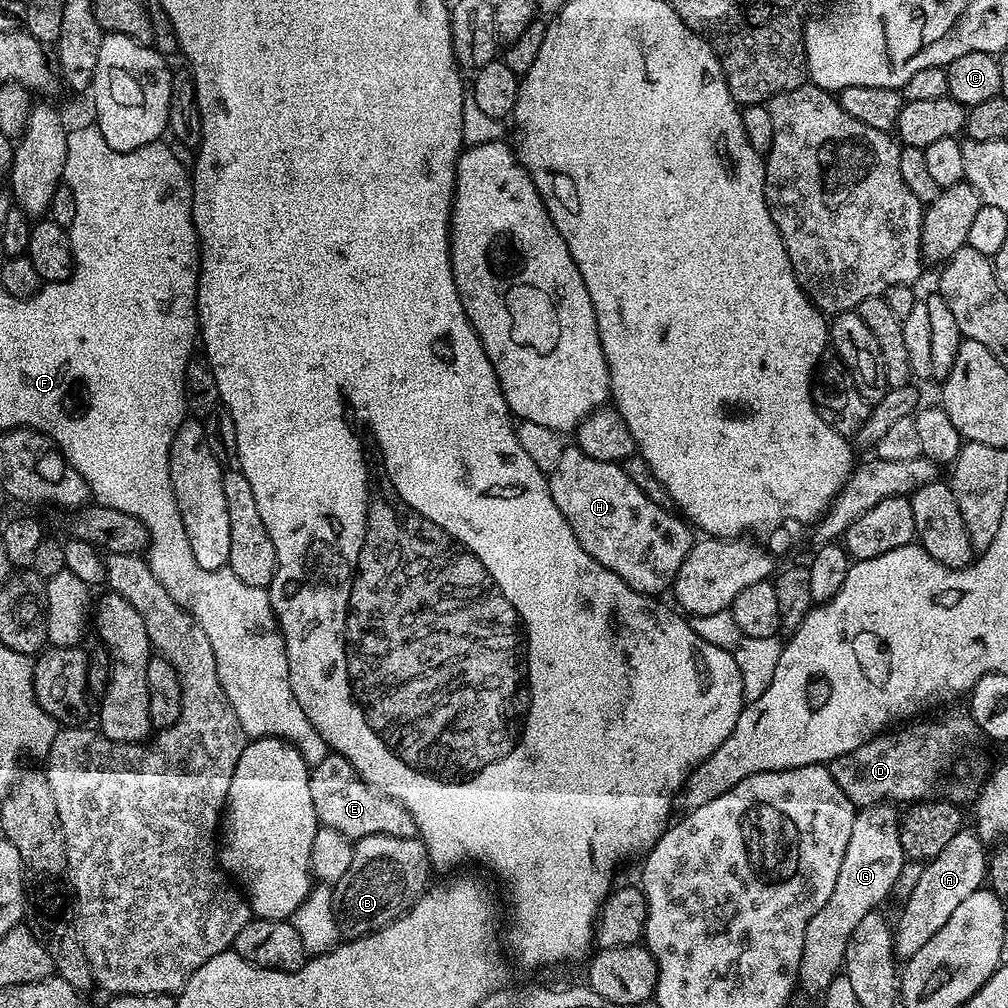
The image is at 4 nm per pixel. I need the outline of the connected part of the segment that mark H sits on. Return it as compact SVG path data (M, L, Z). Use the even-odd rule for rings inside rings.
M575 446L565 447L558 466L547 473L547 478L554 506L562 510L562 518L570 522L574 538L590 558L646 596L655 597L660 594L656 592L671 589L678 566L694 543L693 529L675 511L650 502L620 464L598 462Z

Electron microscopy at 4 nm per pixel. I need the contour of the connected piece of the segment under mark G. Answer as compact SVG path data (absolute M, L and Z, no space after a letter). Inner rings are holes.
M891 803L875 804L869 808L861 808L854 818L854 826L850 829L850 842L846 845L846 855L842 857L842 866L838 869L838 883L834 886L834 894L806 922L806 934L802 938L802 958L798 973L798 988L808 996L819 997L830 986L835 976L841 975L844 966L846 946L850 942L850 934L854 934L854 926L866 918L866 914L877 911L880 903L897 887L902 871L902 853L900 850L900 821L901 813L895 812Z

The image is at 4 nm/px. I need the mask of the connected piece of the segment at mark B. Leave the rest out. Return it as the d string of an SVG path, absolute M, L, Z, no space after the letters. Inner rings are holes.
M371 836L355 841L350 870L346 870L346 874L342 874L342 878L332 888L332 912L336 915L337 929L345 937L355 938L369 936L371 932L394 922L402 913L410 911L416 905L418 897L424 895L430 884L428 872L430 873L428 847L419 838Z

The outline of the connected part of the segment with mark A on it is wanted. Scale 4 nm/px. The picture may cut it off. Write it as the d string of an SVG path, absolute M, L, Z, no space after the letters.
M962 830L958 834L954 834L954 838L950 838L950 842L947 844L946 850L942 850L942 854L938 854L921 867L918 882L907 893L908 901L905 902L900 917L894 920L892 951L901 961L907 962L911 956L918 954L918 950L922 950L922 946L926 946L926 942L930 942L930 938L934 938L934 934L938 934L938 930L942 930L942 926L946 926L950 914L954 914L956 907L966 898L970 898L970 894L985 887L988 856L986 851L984 852L984 848L986 848L985 841L981 840L975 831Z

